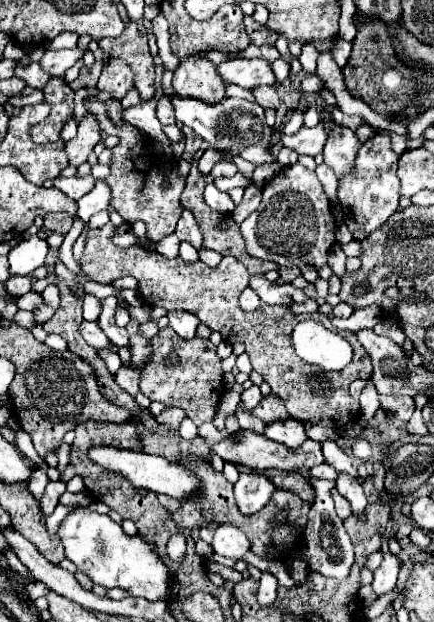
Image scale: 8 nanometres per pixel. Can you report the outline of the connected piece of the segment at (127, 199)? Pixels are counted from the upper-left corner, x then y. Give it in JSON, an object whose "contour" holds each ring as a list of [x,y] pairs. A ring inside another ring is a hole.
{"contour":[[[87,96],[83,103],[86,109],[95,115],[104,133],[116,135],[120,139],[120,143],[112,149],[110,175],[102,179],[112,191],[110,205],[120,213],[120,217],[126,223],[144,221],[146,223],[146,237],[150,241],[158,243],[166,235],[174,233],[176,223],[180,219],[180,213],[182,213],[180,195],[182,195],[182,189],[186,185],[186,179],[180,175],[178,163],[176,161],[166,163],[156,151],[146,149],[146,133],[142,133],[140,129],[136,129],[132,125],[122,125],[122,127],[114,125],[108,119],[104,101],[94,101],[92,98],[89,100]],[[152,171],[154,171],[154,175],[150,175]],[[160,171],[162,171],[162,175],[160,175]],[[164,183],[168,183],[168,185],[164,185]]]}

